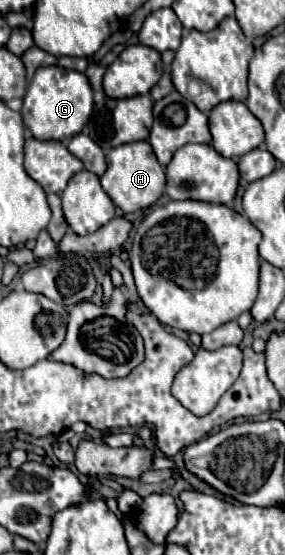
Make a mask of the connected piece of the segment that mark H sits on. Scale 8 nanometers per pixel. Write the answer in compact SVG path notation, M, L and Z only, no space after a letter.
M131 142L113 148L107 154L107 172L101 176L101 186L109 194L115 206L119 206L125 214L151 208L163 194L165 188L165 170L157 162L149 142Z

